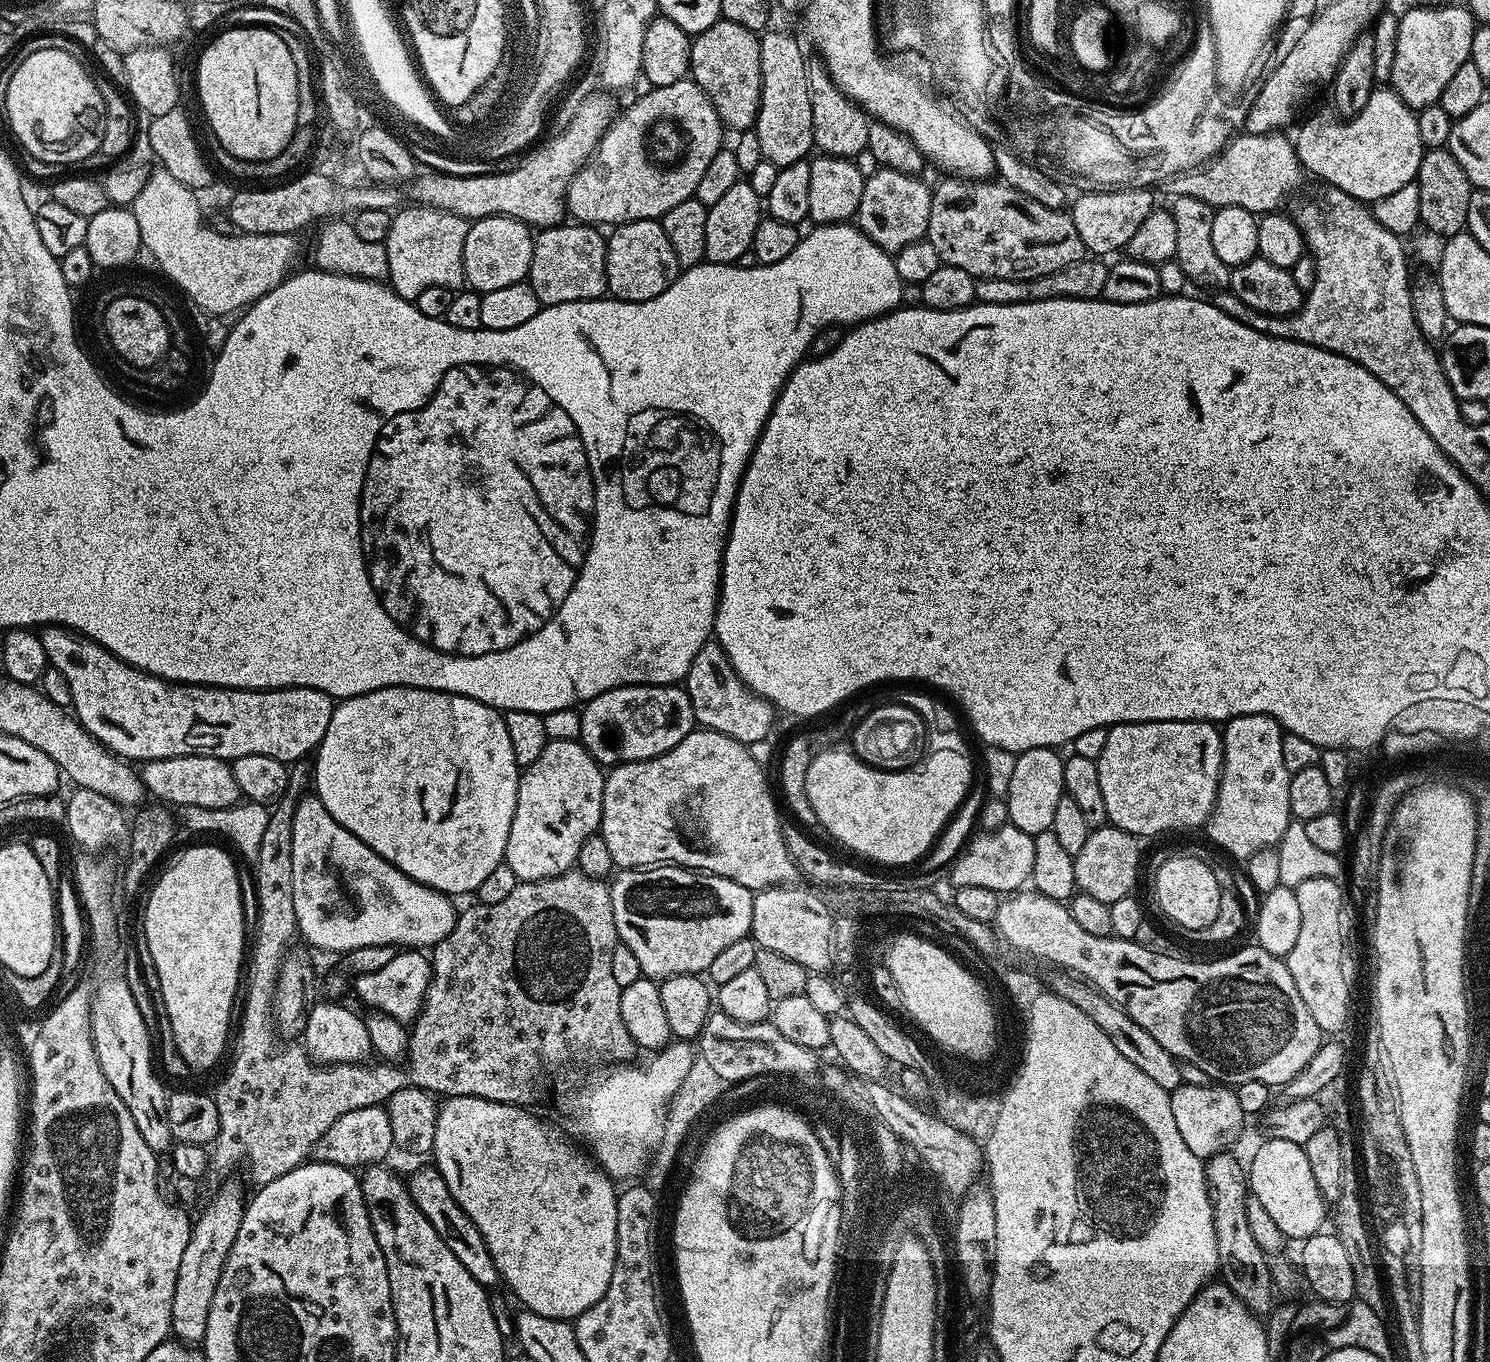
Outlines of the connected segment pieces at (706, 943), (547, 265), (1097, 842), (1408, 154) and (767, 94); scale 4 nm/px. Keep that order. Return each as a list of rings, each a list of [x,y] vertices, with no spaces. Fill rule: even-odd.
[[[679,864],[634,868],[621,871],[619,875],[610,884],[616,935],[619,943],[629,947],[638,958],[643,975],[649,980],[659,982],[678,974],[695,976],[707,973],[714,958],[726,946],[733,945],[751,933],[754,893],[746,886],[738,886],[738,882],[730,878],[682,868]]]
[[[565,222],[555,228],[541,228],[532,241],[532,261],[527,283],[538,294],[541,305],[598,300],[608,292],[606,278],[606,236],[599,227]]]
[[[1101,826],[1091,829],[1086,844],[1074,857],[1077,889],[1108,905],[1118,902],[1118,898],[1133,895],[1132,887],[1140,876],[1140,844],[1141,841],[1137,837],[1120,828]]]
[[[1391,87],[1372,91],[1366,106],[1357,116],[1344,119],[1335,115],[1312,116],[1294,135],[1296,157],[1305,173],[1325,180],[1325,185],[1342,190],[1361,202],[1371,202],[1402,190],[1413,183],[1425,146],[1418,135],[1416,112],[1402,102]]]
[[[773,30],[765,31],[760,39],[762,90],[754,130],[758,134],[764,158],[781,169],[805,159],[813,151],[814,97],[810,90],[806,60],[797,40]]]

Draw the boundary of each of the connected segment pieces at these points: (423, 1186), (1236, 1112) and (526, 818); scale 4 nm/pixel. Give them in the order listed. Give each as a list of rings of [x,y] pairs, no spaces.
[[[435,1166],[416,1168],[412,1172],[412,1177],[407,1177],[406,1183],[410,1198],[414,1198],[418,1210],[422,1210],[422,1214],[426,1214],[426,1222],[430,1222],[430,1226],[434,1226],[434,1230],[438,1230],[442,1242],[446,1242],[446,1246],[450,1246],[454,1258],[458,1258],[458,1262],[462,1262],[462,1267],[472,1275],[474,1282],[478,1282],[486,1289],[495,1289],[501,1283],[501,1276],[495,1268],[490,1250],[487,1249],[486,1238],[482,1238],[478,1226],[474,1226],[474,1222],[470,1222],[470,1214],[466,1214],[466,1210],[462,1210],[462,1206],[458,1206],[458,1202],[454,1202],[454,1194],[450,1194],[450,1186],[446,1186],[440,1171]]]
[[[1211,1082],[1206,1086],[1194,1086],[1181,1083],[1170,1094],[1170,1110],[1174,1113],[1174,1123],[1178,1126],[1178,1134],[1182,1134],[1182,1142],[1190,1146],[1190,1154],[1198,1154],[1207,1161],[1211,1156],[1227,1152],[1232,1143],[1240,1136],[1244,1128],[1246,1115],[1238,1106],[1238,1098],[1231,1087],[1219,1082]]]
[[[549,740],[546,750],[538,754],[537,760],[521,771],[514,822],[510,822],[510,838],[506,842],[504,855],[504,863],[514,870],[517,881],[545,880],[576,868],[582,842],[600,831],[604,778],[601,765],[579,740]]]

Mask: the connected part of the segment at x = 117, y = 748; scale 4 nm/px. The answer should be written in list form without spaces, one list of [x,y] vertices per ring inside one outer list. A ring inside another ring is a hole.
[[[48,626],[39,633],[42,646],[46,650],[46,658],[49,665],[57,668],[70,682],[70,694],[72,695],[72,708],[80,725],[96,740],[99,740],[105,748],[115,752],[117,756],[129,761],[147,762],[149,760],[161,760],[162,758],[178,758],[179,756],[209,756],[219,760],[234,761],[242,758],[246,754],[266,754],[266,758],[278,758],[286,765],[293,762],[300,762],[303,756],[311,757],[319,748],[322,738],[326,734],[326,726],[330,726],[332,709],[334,707],[333,697],[328,696],[322,690],[313,688],[266,688],[257,690],[254,688],[211,688],[211,686],[202,686],[201,684],[169,684],[166,680],[159,680],[156,676],[149,676],[147,672],[138,670],[126,662],[122,662],[110,650],[106,650],[98,642],[94,642],[90,637],[79,632],[73,632],[59,626]]]

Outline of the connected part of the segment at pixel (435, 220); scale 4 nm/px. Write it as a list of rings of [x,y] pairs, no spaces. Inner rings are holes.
[[[404,206],[392,216],[384,249],[388,259],[387,283],[402,298],[416,301],[429,286],[446,286],[453,290],[465,287],[462,246],[466,246],[469,221],[446,210],[423,206]]]

